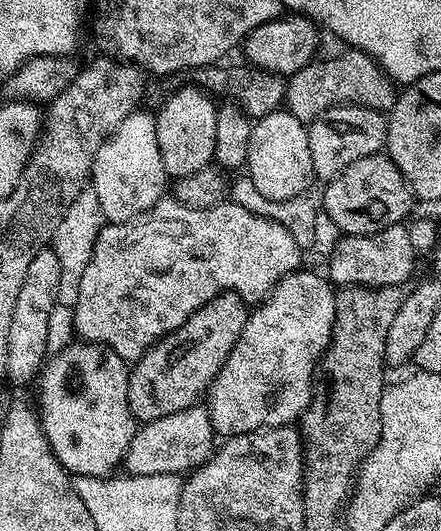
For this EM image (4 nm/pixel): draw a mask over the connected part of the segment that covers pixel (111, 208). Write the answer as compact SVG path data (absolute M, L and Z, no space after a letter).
M137 108L114 128L92 161L90 184L98 196L100 213L109 223L130 220L165 197L164 185L169 182L162 164L162 152L158 152L155 113L147 114L144 108Z

